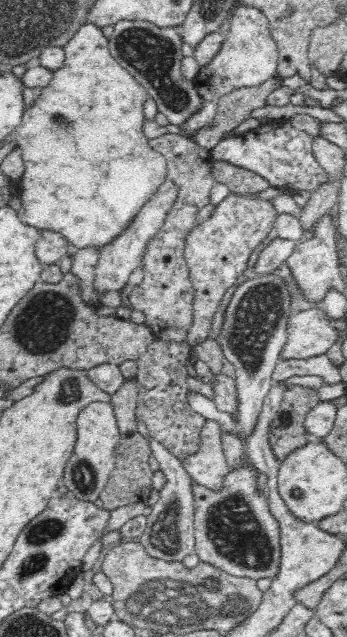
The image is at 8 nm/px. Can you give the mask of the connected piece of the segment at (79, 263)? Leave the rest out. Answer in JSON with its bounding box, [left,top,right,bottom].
[70,248,101,308]

